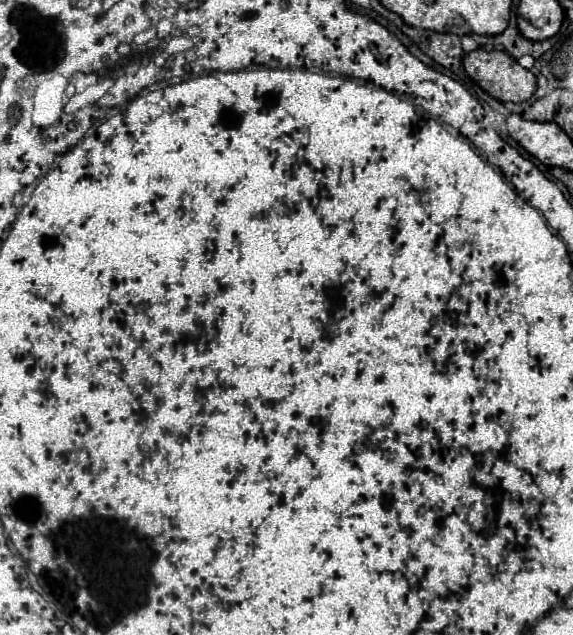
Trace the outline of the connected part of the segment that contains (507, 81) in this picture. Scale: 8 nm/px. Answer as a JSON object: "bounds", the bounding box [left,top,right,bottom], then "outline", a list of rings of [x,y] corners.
{"bounds":[462,49,536,103],"outline":[[[476,49],[476,51],[468,53],[468,55],[464,55],[462,63],[464,63],[466,73],[468,73],[488,95],[492,95],[494,99],[498,99],[498,101],[502,101],[502,103],[506,103],[506,101],[510,101],[510,103],[528,101],[528,99],[534,95],[534,91],[536,91],[536,77],[534,77],[528,69],[520,67],[518,61],[512,59],[512,57],[510,57],[508,53],[504,53],[504,51],[496,51],[496,49],[492,49],[492,51]]]}

